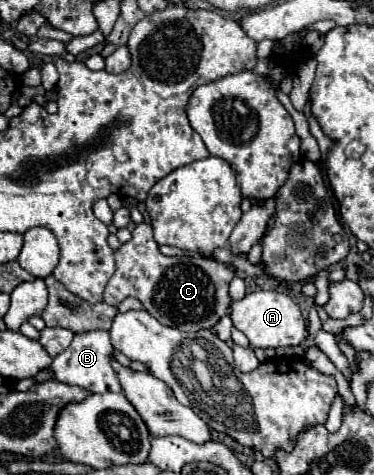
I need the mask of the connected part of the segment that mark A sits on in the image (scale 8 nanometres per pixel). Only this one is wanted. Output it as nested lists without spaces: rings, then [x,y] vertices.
[[[254,291],[246,293],[244,299],[230,305],[230,317],[238,331],[242,331],[250,345],[256,347],[294,347],[300,345],[308,331],[300,307],[280,291]]]

